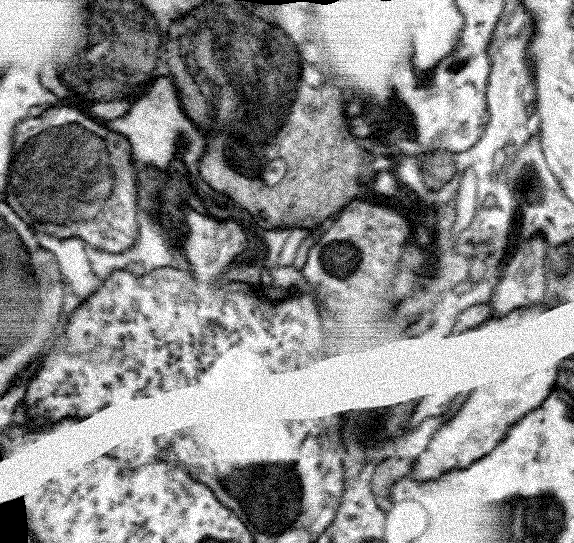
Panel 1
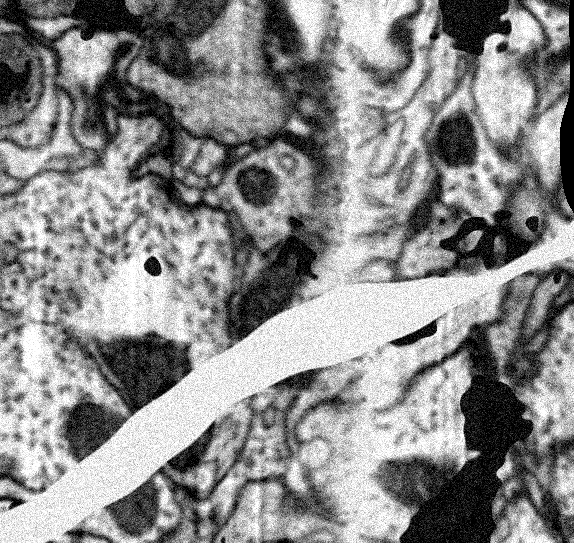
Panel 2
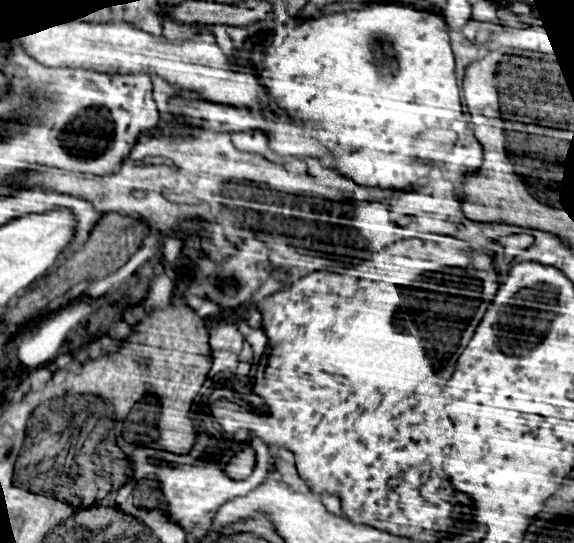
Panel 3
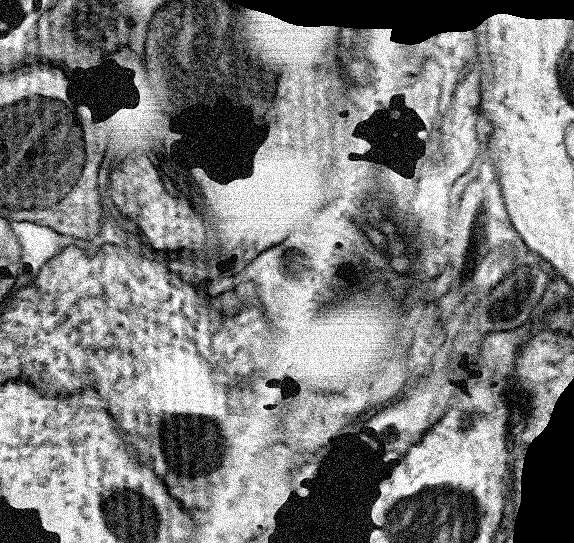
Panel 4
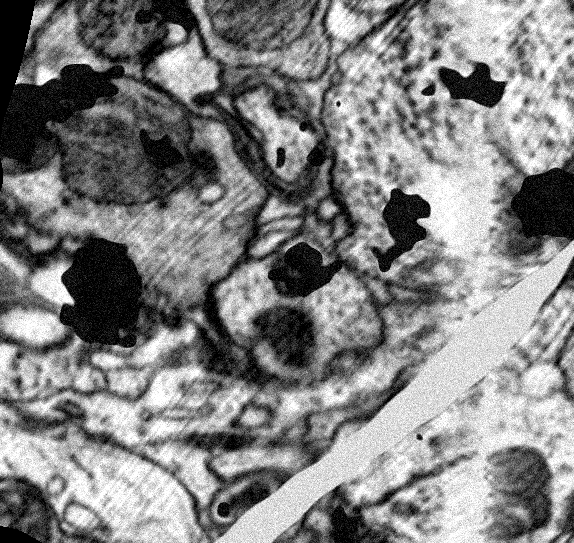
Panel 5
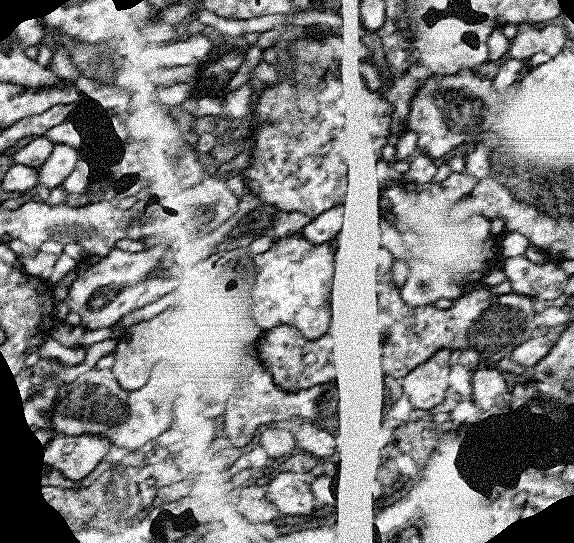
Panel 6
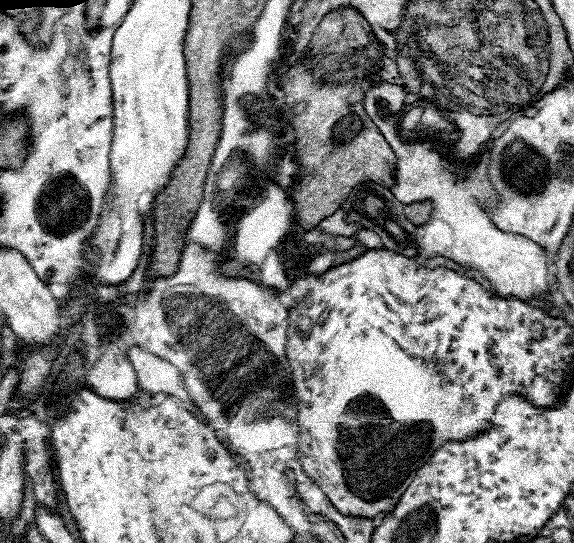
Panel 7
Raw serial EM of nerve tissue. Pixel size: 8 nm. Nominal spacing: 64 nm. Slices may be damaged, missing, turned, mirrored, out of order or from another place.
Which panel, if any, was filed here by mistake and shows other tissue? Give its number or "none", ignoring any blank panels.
6

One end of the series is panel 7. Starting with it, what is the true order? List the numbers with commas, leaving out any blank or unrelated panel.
7, 3, 2, 1, 5, 4

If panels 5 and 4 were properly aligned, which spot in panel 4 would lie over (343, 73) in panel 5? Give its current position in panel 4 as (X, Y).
(84, 255)

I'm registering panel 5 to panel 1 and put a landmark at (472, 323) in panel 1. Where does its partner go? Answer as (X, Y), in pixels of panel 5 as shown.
(337, 422)

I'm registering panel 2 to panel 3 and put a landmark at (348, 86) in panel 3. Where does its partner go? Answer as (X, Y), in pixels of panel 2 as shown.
(408, 437)

